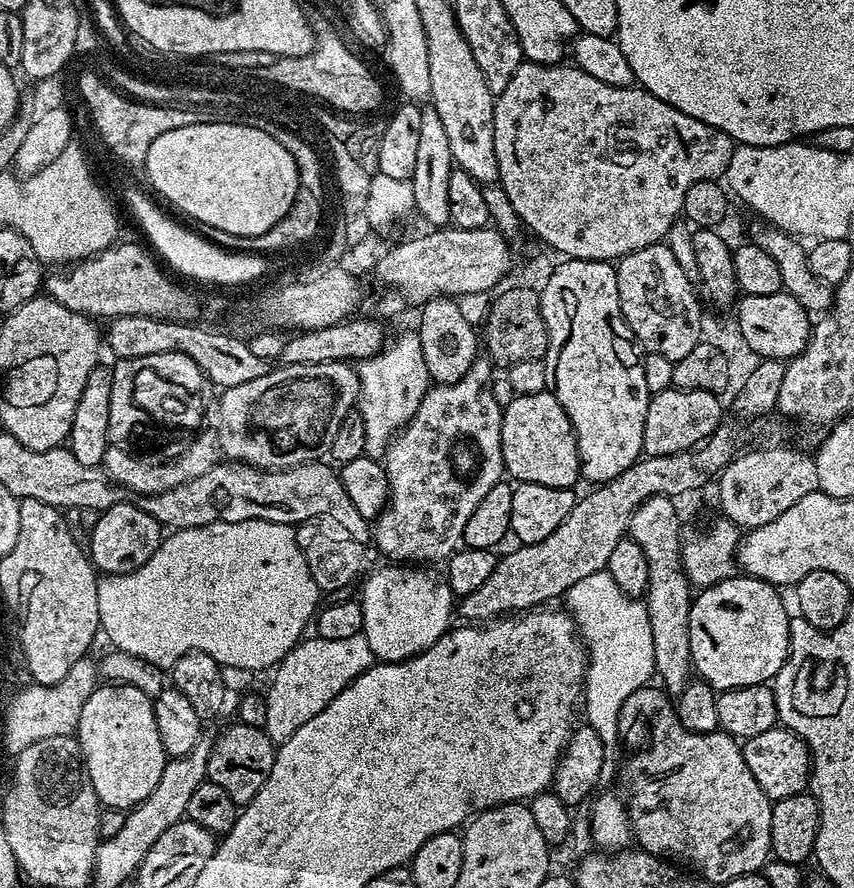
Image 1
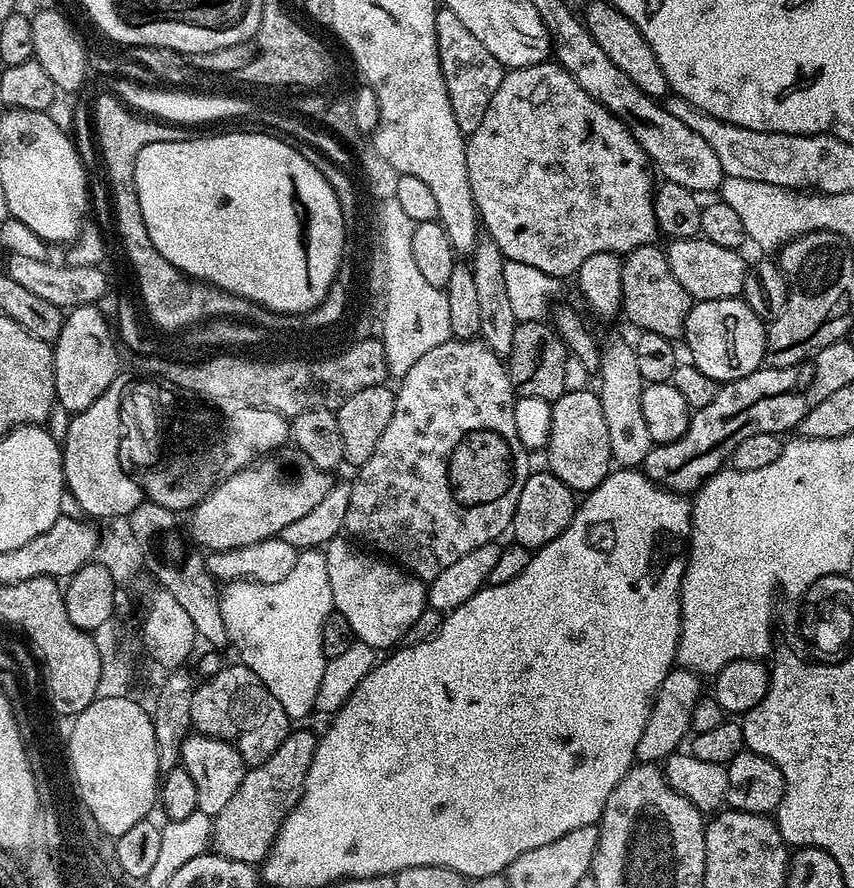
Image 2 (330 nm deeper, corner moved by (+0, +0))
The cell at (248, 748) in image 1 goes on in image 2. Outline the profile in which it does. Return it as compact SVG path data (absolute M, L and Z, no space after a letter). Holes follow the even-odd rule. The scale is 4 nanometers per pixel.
M229 663L213 676L201 679L193 687L192 694L192 728L201 736L213 736L234 746L238 754L242 754L245 765L266 762L266 758L270 758L270 754L274 754L289 736L290 721L286 710L282 710L282 702L266 690L262 678L258 678L254 670L242 663Z

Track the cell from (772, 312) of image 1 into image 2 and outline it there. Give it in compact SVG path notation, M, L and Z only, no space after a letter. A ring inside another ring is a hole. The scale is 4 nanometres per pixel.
M701 300L693 303L684 323L683 343L688 343L690 362L706 378L727 382L746 378L764 364L766 324L743 300Z

